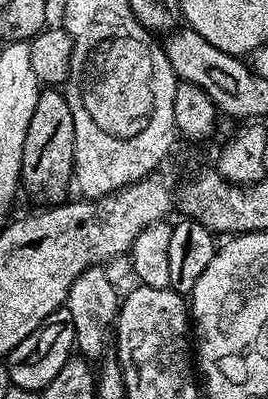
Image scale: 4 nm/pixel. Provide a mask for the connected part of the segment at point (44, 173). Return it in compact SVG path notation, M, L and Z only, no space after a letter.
M44 87L29 122L29 134L25 134L22 187L27 187L29 195L44 200L44 205L54 206L68 199L67 187L72 187L74 171L73 110L69 110L67 97L58 87Z

